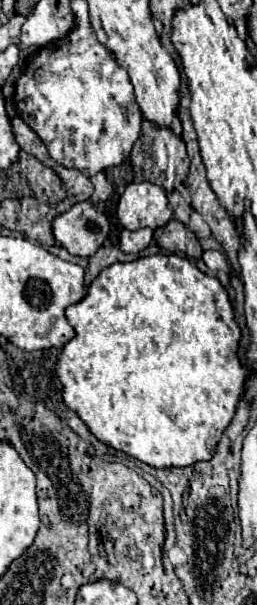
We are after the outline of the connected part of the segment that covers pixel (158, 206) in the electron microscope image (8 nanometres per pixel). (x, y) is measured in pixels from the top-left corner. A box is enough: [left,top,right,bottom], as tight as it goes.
[118,183,174,231]

